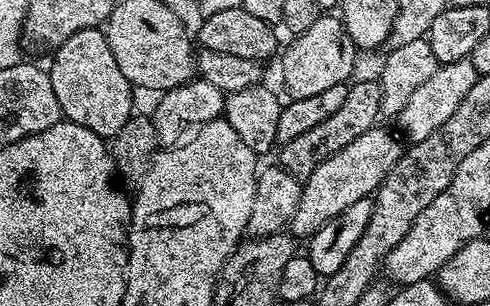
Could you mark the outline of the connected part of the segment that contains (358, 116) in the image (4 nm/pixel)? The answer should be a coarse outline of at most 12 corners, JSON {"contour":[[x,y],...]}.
{"contour":[[357,80],[336,114],[283,144],[277,163],[305,182],[382,116],[381,83]]}

